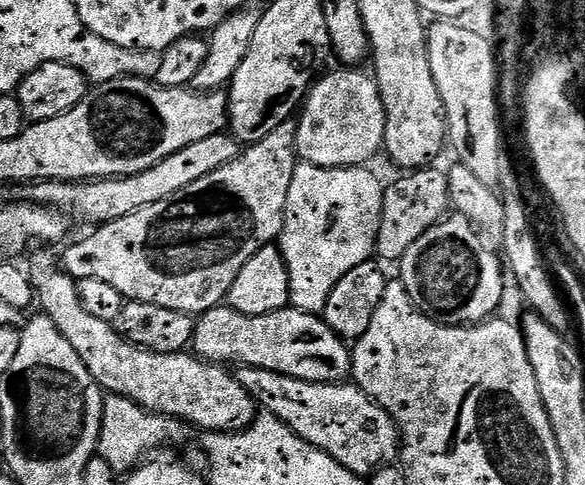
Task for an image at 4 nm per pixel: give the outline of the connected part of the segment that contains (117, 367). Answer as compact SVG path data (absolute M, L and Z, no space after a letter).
M34 250L33 260L27 263L36 302L39 307L41 303L40 310L51 321L55 321L59 333L71 341L71 346L75 353L79 353L83 365L87 365L87 373L95 377L102 391L109 395L127 397L144 411L180 419L189 425L194 423L195 426L202 427L202 432L205 433L244 431L253 423L259 414L259 405L251 393L239 385L232 370L193 353L159 353L124 339L114 324L99 321L99 317L94 317L87 313L87 309L83 309L83 301L79 301L77 280L65 272L58 256L53 256L49 251L52 250Z

